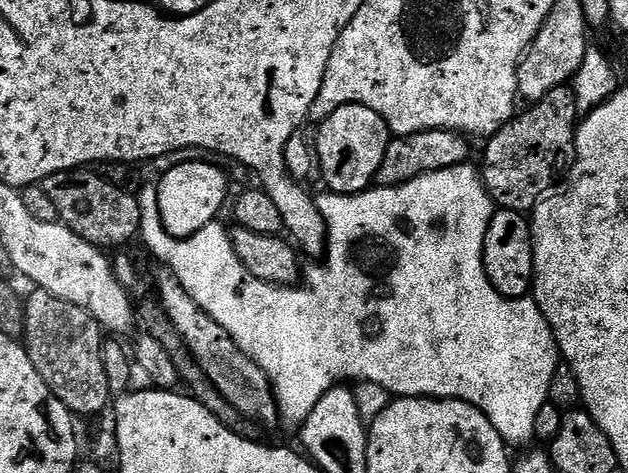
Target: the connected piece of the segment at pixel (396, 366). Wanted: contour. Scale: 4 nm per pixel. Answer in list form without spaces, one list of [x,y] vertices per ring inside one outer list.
[[[464,162],[452,169],[424,173],[399,187],[375,186],[373,189],[361,191],[358,195],[319,194],[317,196],[318,208],[326,219],[328,232],[328,254],[324,259],[326,267],[314,267],[311,271],[309,268],[304,279],[306,287],[302,287],[303,285],[277,287],[252,277],[252,273],[248,273],[248,269],[244,269],[244,265],[240,265],[240,261],[233,253],[210,255],[210,247],[229,248],[229,234],[210,235],[212,233],[210,227],[200,229],[200,233],[187,239],[177,239],[166,234],[160,229],[158,222],[158,189],[154,185],[144,186],[137,194],[138,204],[142,210],[138,235],[140,240],[142,239],[143,245],[160,262],[170,266],[169,274],[177,279],[178,284],[188,293],[188,297],[192,297],[192,301],[196,301],[196,305],[200,305],[200,309],[204,309],[204,313],[208,313],[212,317],[212,321],[216,321],[216,325],[224,328],[232,337],[232,341],[236,341],[236,345],[241,351],[266,374],[270,386],[274,389],[274,397],[278,401],[278,410],[283,424],[300,425],[308,417],[308,413],[312,413],[312,409],[316,409],[316,401],[320,401],[328,393],[328,389],[350,381],[346,379],[363,379],[366,383],[360,384],[359,387],[355,386],[353,392],[356,397],[356,409],[360,409],[360,417],[367,425],[374,423],[376,417],[380,417],[380,413],[384,413],[384,409],[388,409],[392,396],[407,399],[462,399],[476,409],[480,409],[480,413],[484,413],[484,417],[488,417],[488,421],[492,421],[492,429],[496,429],[496,433],[500,433],[500,437],[507,445],[511,448],[522,446],[525,448],[530,445],[525,445],[525,443],[533,441],[534,430],[538,427],[538,418],[542,415],[542,406],[547,406],[550,398],[550,382],[558,372],[560,352],[556,337],[550,326],[543,320],[540,309],[534,304],[533,298],[505,299],[503,295],[494,291],[492,281],[488,281],[484,269],[484,237],[488,233],[488,225],[494,216],[496,204],[490,192],[482,184],[479,168],[470,166],[469,162]]]

